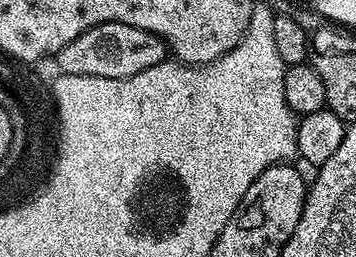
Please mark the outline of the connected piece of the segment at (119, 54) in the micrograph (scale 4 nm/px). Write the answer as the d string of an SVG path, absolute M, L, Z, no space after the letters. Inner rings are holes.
M105 22L85 30L73 42L69 42L57 54L58 71L63 74L85 74L93 78L133 78L133 74L141 74L141 70L149 70L153 66L164 63L169 56L169 45L159 37L158 32L141 30L137 26L129 26L125 22Z

